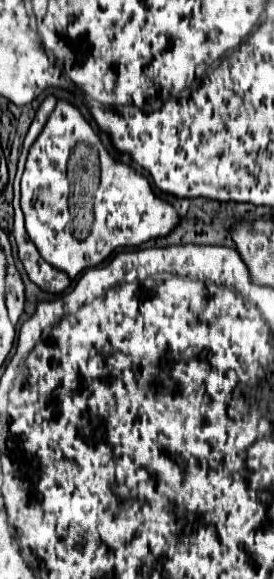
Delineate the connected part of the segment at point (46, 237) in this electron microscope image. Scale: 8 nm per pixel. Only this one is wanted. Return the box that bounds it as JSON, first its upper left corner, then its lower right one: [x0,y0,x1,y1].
[21,99,181,279]

